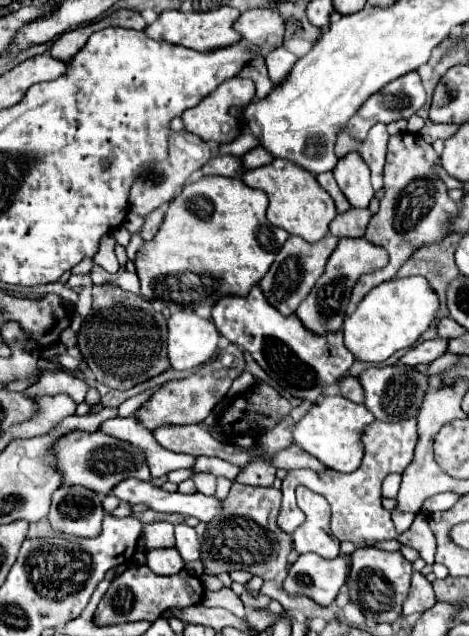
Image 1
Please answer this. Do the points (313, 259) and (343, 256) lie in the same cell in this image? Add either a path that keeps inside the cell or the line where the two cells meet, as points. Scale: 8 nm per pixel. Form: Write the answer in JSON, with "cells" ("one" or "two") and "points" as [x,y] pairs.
{"cells":"two","points":[[295,314],[300,303],[306,299],[312,287],[314,287],[322,273],[324,273],[326,263],[330,255],[336,250],[339,240]]}

